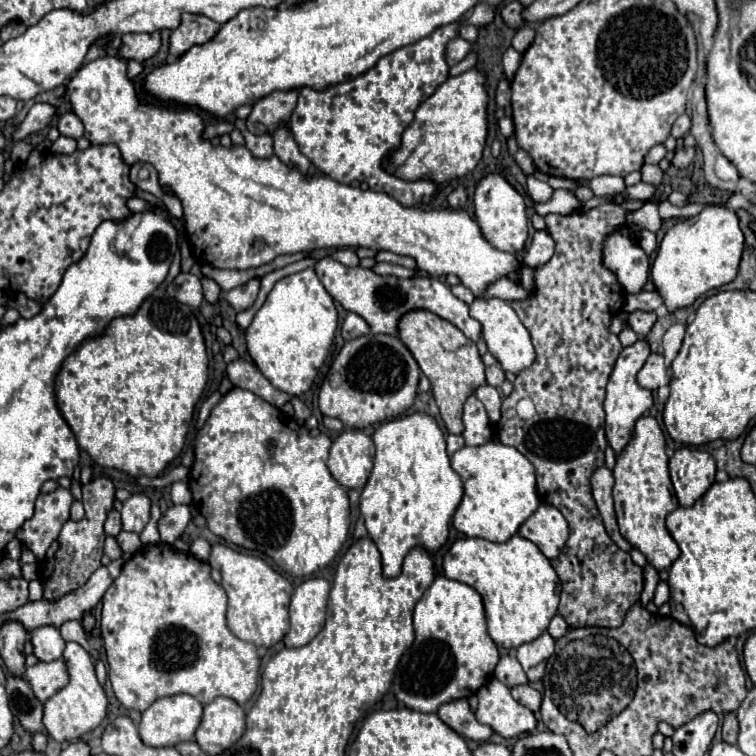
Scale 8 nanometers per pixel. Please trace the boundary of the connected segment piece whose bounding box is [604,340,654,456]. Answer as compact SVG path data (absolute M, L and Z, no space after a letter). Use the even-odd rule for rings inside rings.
M638 340L636 344L624 348L614 364L614 370L612 370L608 386L606 386L606 400L604 400L606 426L604 426L604 430L606 430L606 440L612 446L612 450L616 452L616 456L620 456L622 450L626 448L626 444L630 442L636 420L640 416L644 416L654 402L652 392L638 386L638 382L636 382L636 374L644 366L644 360L648 358L648 354L650 354L650 348L648 348L648 342L644 342L644 340Z

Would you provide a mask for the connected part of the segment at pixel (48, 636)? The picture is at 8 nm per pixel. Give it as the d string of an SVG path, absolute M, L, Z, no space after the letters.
M36 628L30 632L30 640L34 646L34 654L42 662L52 662L52 660L62 658L66 642L60 636L58 628Z

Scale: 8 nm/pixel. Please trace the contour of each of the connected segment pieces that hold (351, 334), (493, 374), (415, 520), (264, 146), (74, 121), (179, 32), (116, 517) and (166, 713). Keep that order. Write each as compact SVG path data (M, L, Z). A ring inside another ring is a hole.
M350 312L346 316L346 320L342 324L342 336L344 336L344 340L352 340L352 338L364 336L368 332L370 332L370 326L368 326L368 322L362 316L358 316L354 312Z
M486 352L484 356L482 356L482 362L484 362L484 366L486 366L486 382L490 384L490 386L500 386L502 384L502 380L504 380L504 372L500 370L500 364L498 364L498 360L490 354L490 352Z
M416 412L410 416L382 422L372 438L376 444L376 456L374 456L372 474L360 496L360 514L364 518L368 536L380 550L382 574L386 578L396 578L402 570L404 556L412 548L422 546L426 552L436 552L444 546L444 542L448 540L450 520L462 500L464 488L462 488L460 476L450 466L444 434L432 416L428 416L424 412Z
M239 118L235 119L234 125L242 132L244 144L246 144L246 148L252 152L252 156L256 156L256 158L270 158L270 156L272 156L272 136L270 136L270 134L256 136L256 134L248 132L245 121Z
M66 112L64 116L60 116L58 120L58 132L62 136L68 136L68 138L82 138L84 136L84 126L80 122L80 118L74 114L74 112Z
M182 14L180 26L170 34L170 56L182 56L192 44L204 44L218 32L220 24L198 14Z
M110 510L110 512L108 512L108 518L106 518L106 522L104 522L104 532L106 532L108 536L118 536L118 532L120 532L120 530L122 530L120 512Z
M188 694L156 700L138 724L140 738L148 746L176 746L194 740L202 720L202 704Z

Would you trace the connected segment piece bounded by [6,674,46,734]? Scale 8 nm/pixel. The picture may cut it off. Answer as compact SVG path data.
M6 674L6 678L8 678L6 692L10 698L12 714L20 720L20 724L26 728L26 732L30 732L30 734L44 732L46 734L46 728L42 724L42 704L36 700L28 682L24 678L12 678L10 674Z

